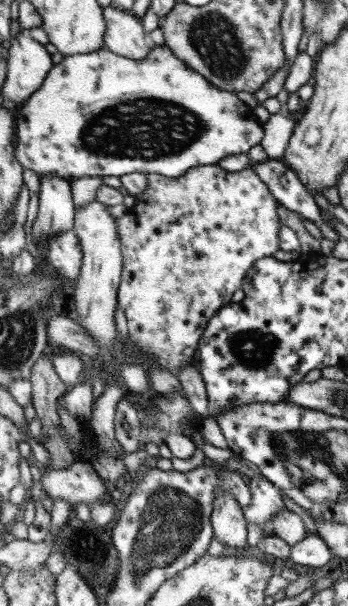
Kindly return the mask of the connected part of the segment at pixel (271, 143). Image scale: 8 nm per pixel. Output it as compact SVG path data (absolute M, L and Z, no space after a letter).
M305 101L305 107L300 106L298 112L293 112L293 115L286 113L271 114L265 127L266 135L262 140L262 147L268 152L271 160L281 159L285 162L285 151L289 146L291 135L294 133L296 124L309 108L309 101Z

